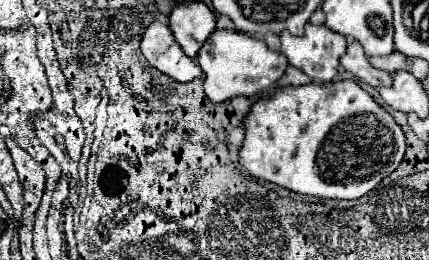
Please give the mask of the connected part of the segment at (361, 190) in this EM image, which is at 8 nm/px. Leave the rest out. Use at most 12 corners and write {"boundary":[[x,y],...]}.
{"boundary":[[354,80],[276,88],[240,166],[354,200],[398,168],[400,126]]}

